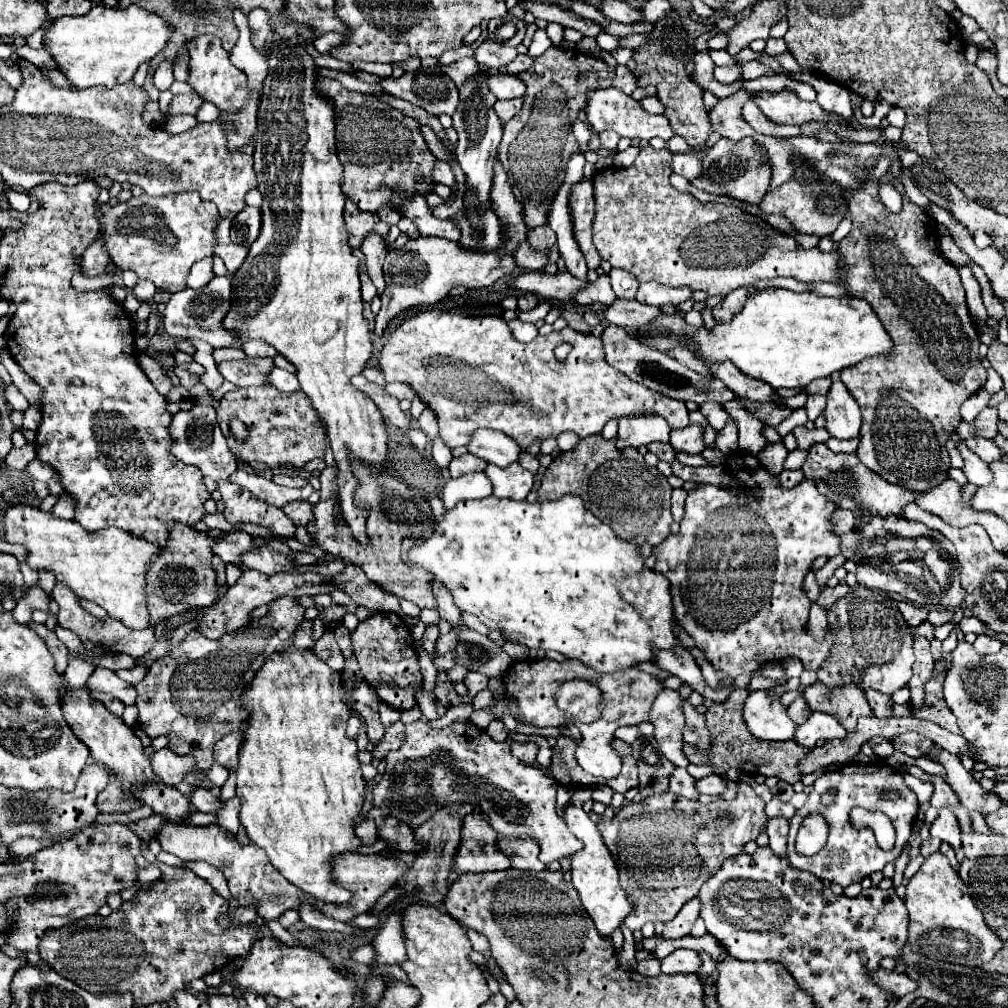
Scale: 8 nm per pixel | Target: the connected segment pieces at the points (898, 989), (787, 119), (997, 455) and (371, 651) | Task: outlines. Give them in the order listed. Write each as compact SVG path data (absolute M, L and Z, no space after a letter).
M879 968L879 972L871 972L871 976L875 976L875 984L879 984L879 988L887 988L887 992L891 992L893 996L899 996L899 998L917 988L915 980L911 980L909 976L895 974L895 972L889 972L883 968Z
M761 92L755 104L763 110L763 114L775 124L803 124L807 120L835 120L841 122L839 116L821 110L817 102L799 100L793 92Z
M953 434L951 439L955 442L963 442L971 452L975 452L981 460L985 460L987 464L991 464L991 462L997 462L997 460L1001 460L1003 458L1003 450L993 442L993 440L989 440L989 438L981 438L981 436L971 436L971 438L967 438L967 440L963 440L957 434Z
M377 612L357 626L357 630L351 634L351 642L361 674L365 674L365 680L377 690L379 698L397 710L413 708L423 676L419 672L415 642L407 624L397 614Z

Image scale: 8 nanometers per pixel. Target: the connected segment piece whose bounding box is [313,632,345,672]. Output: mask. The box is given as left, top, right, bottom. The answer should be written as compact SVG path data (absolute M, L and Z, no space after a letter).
M325 632L325 634L315 642L313 652L315 652L327 666L331 666L333 670L337 670L337 672L343 670L345 658L343 658L343 654L341 654L341 650L339 650L335 638L333 638L333 632Z

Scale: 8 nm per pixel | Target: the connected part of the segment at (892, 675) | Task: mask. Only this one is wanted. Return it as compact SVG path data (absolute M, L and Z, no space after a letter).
M857 586L849 596L839 598L829 610L829 626L837 630L833 656L817 672L819 682L825 686L855 684L861 690L877 690L893 694L907 686L913 666L913 636L897 610L897 602L885 592Z

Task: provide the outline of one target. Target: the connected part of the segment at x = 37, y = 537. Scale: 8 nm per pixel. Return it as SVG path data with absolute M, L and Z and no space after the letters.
M9 504L5 518L3 540L23 544L29 548L27 564L33 570L49 570L57 582L69 586L79 598L87 598L105 612L123 622L131 630L145 630L151 626L147 612L147 568L161 554L157 544L151 544L123 528L103 528L89 532L73 520L55 518L29 504Z

